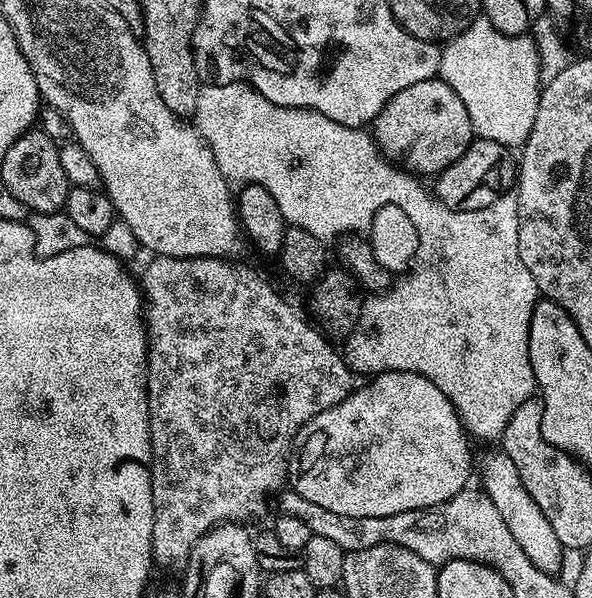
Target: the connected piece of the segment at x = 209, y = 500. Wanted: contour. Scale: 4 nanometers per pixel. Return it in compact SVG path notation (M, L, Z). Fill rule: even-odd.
M155 255L152 260L143 271L143 279L141 275L147 324L147 404L151 430L151 488L155 510L151 554L158 566L160 563L163 567L182 568L195 542L209 533L209 529L213 529L218 523L246 524L247 519L257 518L266 509L267 498L271 494L272 498L288 482L287 460L291 454L291 440L310 419L317 417L317 413L333 409L333 405L351 394L353 372L347 366L346 358L340 352L338 355L330 347L332 344L314 326L311 328L261 276L245 264L235 263L239 261L232 261L230 258L213 257L182 259Z

